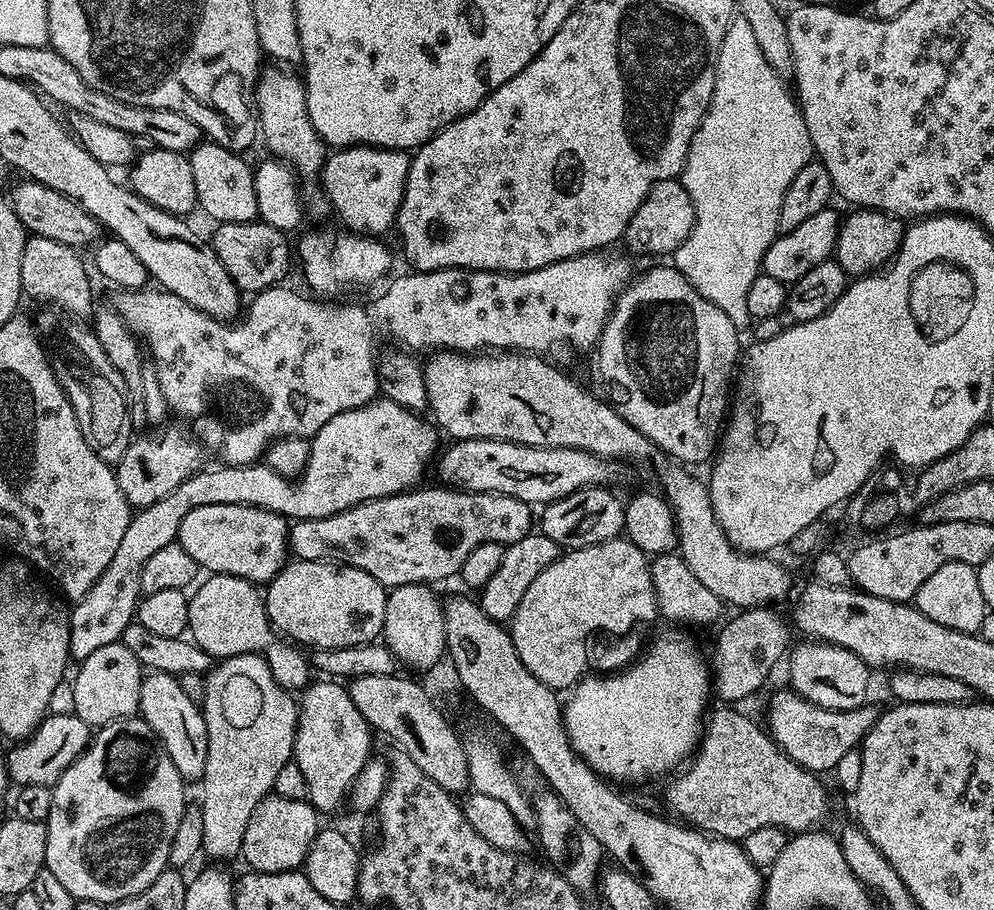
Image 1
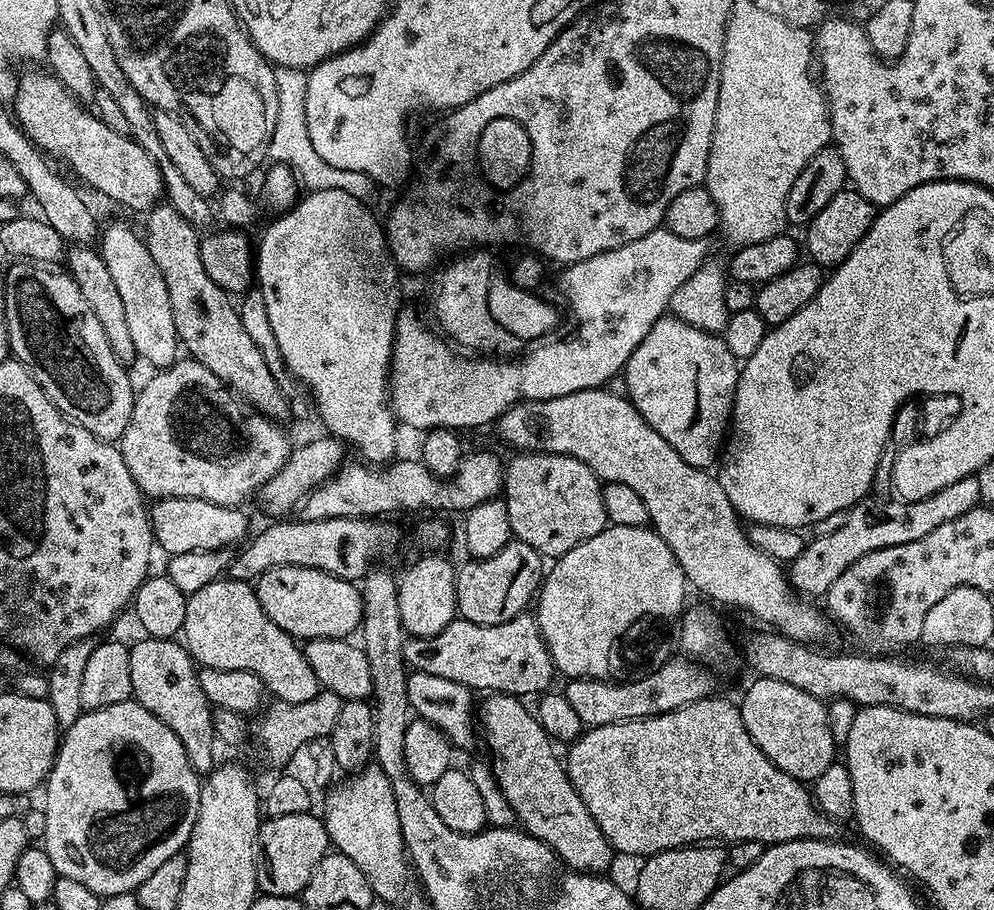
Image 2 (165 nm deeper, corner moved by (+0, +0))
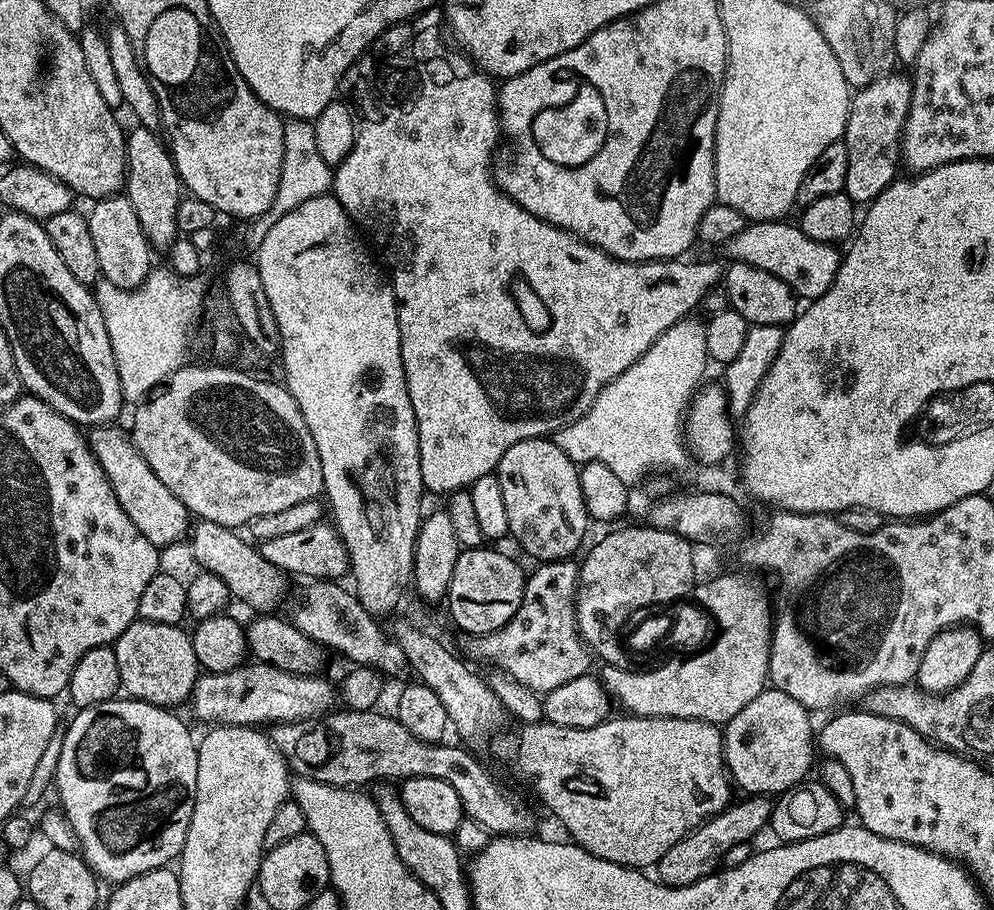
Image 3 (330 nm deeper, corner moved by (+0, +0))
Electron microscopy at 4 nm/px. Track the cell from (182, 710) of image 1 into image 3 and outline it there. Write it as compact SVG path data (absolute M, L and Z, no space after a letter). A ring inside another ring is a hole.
M136 619L117 638L114 645L118 658L120 687L133 700L145 700L159 708L171 709L189 699L202 669L195 658L191 635L183 627Z

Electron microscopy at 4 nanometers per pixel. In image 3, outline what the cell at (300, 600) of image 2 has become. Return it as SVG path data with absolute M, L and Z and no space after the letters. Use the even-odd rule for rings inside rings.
M197 519L190 528L192 556L200 563L199 567L210 574L218 574L226 582L229 593L244 604L249 604L256 614L272 614L284 600L284 591L289 581L285 573L279 572L266 558L262 558L259 547L249 542L239 531L222 526L218 522Z

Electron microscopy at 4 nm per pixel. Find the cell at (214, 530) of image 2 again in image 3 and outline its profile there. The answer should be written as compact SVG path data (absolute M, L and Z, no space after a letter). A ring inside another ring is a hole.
M93 427L87 433L87 442L114 490L114 498L118 498L118 506L122 506L122 510L126 510L126 518L130 518L130 522L134 522L134 526L138 526L138 530L142 530L144 537L150 538L150 542L155 548L167 549L167 544L172 544L175 540L182 539L183 536L185 539L189 535L190 513L188 507L182 502L178 502L178 498L174 498L174 494L170 494L170 490L166 490L166 486L162 486L158 474L154 474L154 470L150 470L150 466L146 466L146 458L142 458L131 435L125 429L123 432L122 429L116 427Z

